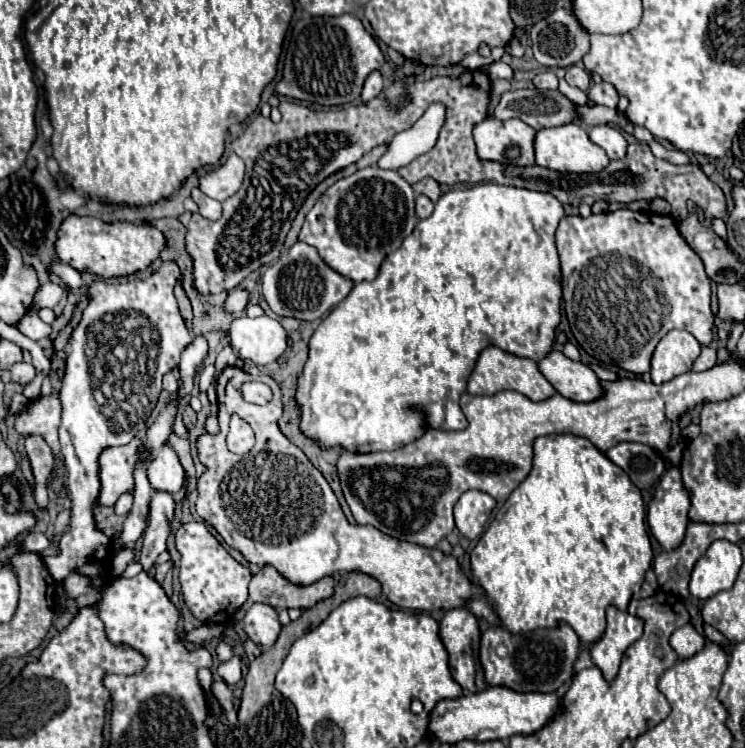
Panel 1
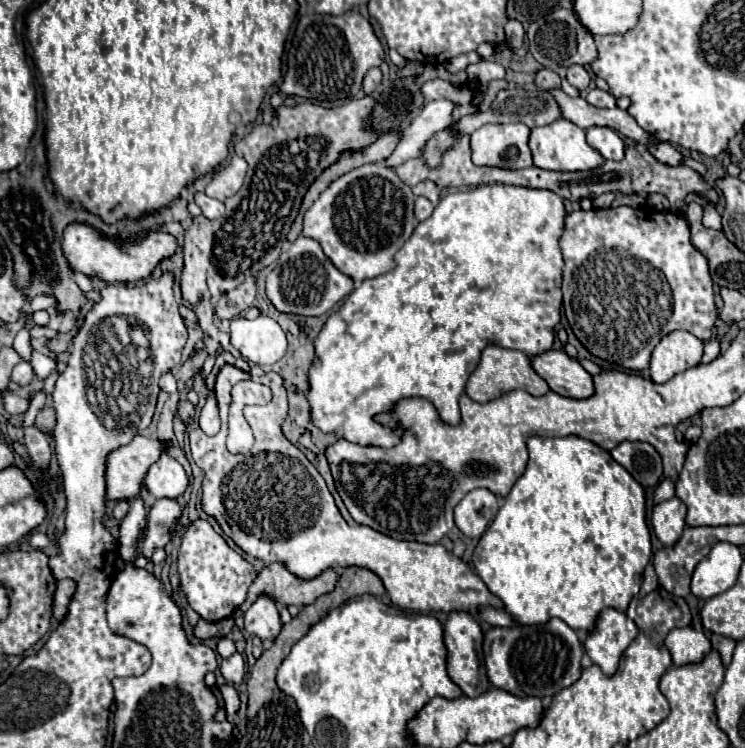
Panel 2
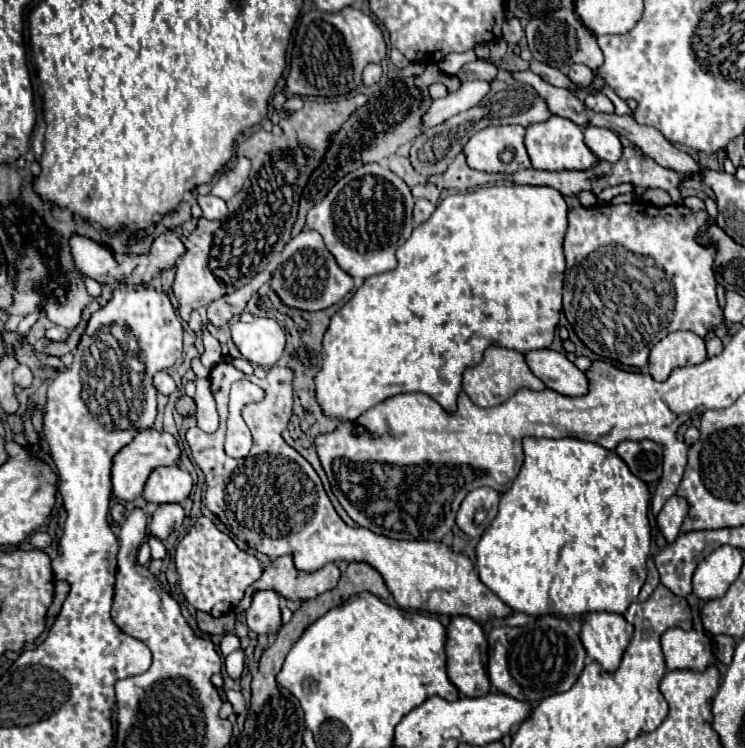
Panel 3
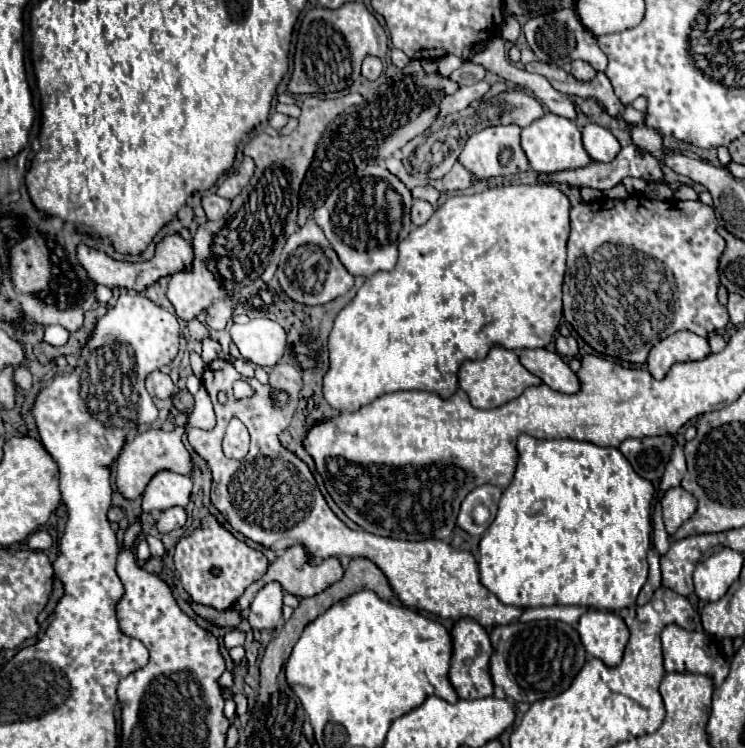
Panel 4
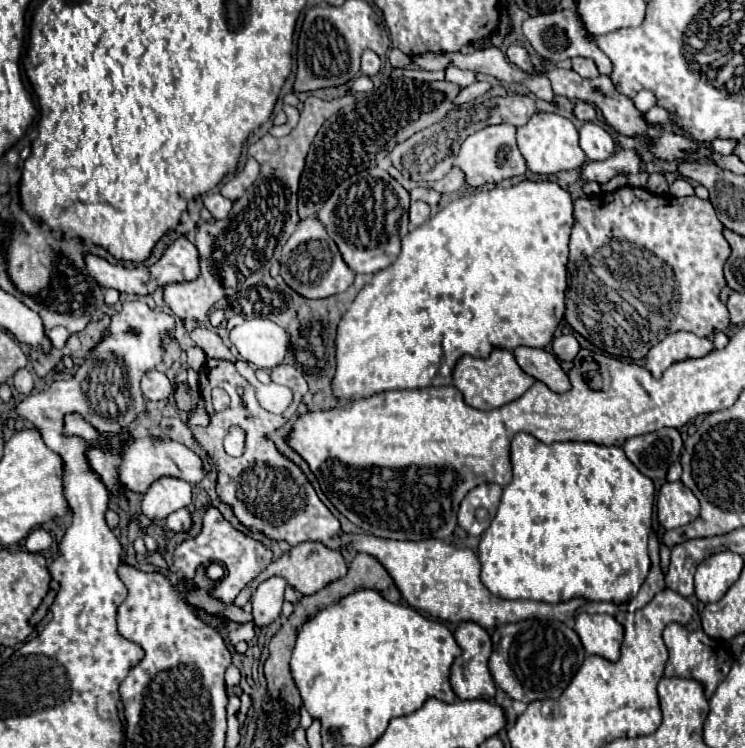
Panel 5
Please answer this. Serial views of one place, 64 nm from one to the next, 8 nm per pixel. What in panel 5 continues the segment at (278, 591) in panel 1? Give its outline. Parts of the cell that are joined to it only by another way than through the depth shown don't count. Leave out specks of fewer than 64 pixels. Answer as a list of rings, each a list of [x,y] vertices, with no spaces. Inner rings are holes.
[[[302,542],[302,544],[294,546],[294,548],[290,548],[288,552],[284,552],[284,554],[282,554],[278,560],[274,560],[256,580],[252,580],[252,582],[238,594],[238,598],[236,598],[234,604],[240,606],[240,608],[244,608],[244,606],[250,602],[252,594],[256,592],[258,584],[262,584],[264,580],[268,580],[268,578],[272,578],[272,576],[282,576],[294,590],[298,590],[298,592],[304,594],[304,596],[310,596],[310,594],[316,594],[318,590],[322,590],[324,586],[328,586],[330,582],[342,578],[346,572],[348,572],[348,566],[346,566],[346,562],[344,562],[344,558],[342,558],[340,552],[330,550],[330,548],[326,548],[326,546],[322,546],[322,544],[316,544],[316,542]]]

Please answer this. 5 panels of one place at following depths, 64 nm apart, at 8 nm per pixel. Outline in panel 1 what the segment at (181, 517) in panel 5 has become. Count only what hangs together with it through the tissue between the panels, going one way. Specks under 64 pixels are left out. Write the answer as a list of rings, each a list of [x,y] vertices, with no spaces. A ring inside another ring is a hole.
[[[154,492],[150,502],[150,524],[144,532],[144,542],[138,558],[144,572],[150,572],[158,554],[166,550],[166,538],[170,532],[174,510],[176,510],[176,504],[172,500],[172,494]]]

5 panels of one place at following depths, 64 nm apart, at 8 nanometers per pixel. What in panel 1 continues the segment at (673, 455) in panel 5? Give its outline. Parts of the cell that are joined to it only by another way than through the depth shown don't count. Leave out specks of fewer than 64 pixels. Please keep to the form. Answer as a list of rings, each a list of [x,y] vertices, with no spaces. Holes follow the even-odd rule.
[[[620,442],[606,450],[606,456],[620,466],[632,484],[636,484],[640,490],[650,490],[660,482],[660,476],[664,474],[664,462],[654,456],[650,446],[634,444],[634,442]]]

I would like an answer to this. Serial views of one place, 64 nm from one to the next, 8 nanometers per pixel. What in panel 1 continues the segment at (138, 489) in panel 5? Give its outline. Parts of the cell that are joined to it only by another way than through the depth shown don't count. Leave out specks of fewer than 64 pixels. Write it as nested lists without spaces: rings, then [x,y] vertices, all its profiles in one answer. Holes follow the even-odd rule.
[[[134,436],[124,446],[112,446],[100,452],[100,496],[96,500],[96,506],[114,506],[120,494],[132,492],[132,472],[140,446],[140,438]]]

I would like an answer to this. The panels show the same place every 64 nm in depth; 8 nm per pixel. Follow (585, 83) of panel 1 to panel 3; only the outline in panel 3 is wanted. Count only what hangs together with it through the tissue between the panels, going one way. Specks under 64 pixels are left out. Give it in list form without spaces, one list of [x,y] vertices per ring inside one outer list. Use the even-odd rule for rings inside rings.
[[[572,64],[570,72],[568,72],[568,78],[576,86],[590,86],[590,82],[594,78],[594,72],[588,66],[584,66],[584,64]]]

